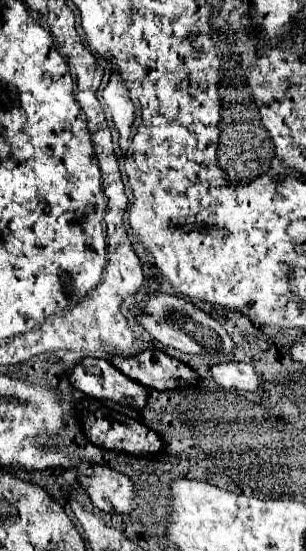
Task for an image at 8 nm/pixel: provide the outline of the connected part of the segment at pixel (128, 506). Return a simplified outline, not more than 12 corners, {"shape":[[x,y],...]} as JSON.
{"shape":[[93,464],[77,480],[99,510],[133,512],[125,474]]}

